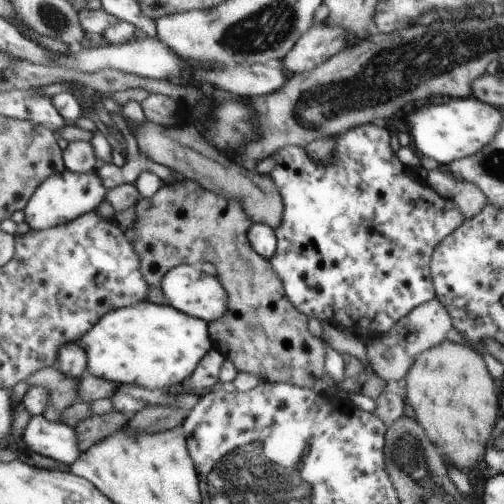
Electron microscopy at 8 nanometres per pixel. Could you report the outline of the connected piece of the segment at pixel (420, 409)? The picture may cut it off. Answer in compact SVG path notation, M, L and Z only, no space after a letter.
M445 338L417 354L404 379L404 396L415 413L414 420L421 424L447 460L462 472L480 462L497 420L498 395L481 356L471 347Z

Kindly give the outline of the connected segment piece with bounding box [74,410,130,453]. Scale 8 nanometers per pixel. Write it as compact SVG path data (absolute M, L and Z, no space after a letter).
M112 410L104 415L91 415L74 426L79 437L80 451L84 453L100 440L106 439L114 432L121 430L128 424L129 416L121 411Z

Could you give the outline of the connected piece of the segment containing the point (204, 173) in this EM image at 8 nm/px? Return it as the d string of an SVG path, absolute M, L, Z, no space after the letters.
M123 116L122 118L129 130L131 130L131 134L135 136L139 152L149 158L149 160L153 160L153 162L163 164L174 171L184 174L187 180L197 181L202 187L209 189L211 192L221 194L229 199L239 200L241 206L243 206L248 212L248 215L252 217L254 223L267 223L274 229L279 228L282 224L286 212L286 204L275 179L269 173L259 174L259 172L251 166L240 165L237 161L223 154L223 152L215 148L202 135L202 130L197 125L185 127L163 126L155 124L154 122L145 121L138 127L130 127L126 122L129 120Z

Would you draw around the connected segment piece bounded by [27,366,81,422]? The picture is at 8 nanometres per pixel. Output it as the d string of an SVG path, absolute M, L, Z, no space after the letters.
M56 366L42 368L29 376L31 387L45 387L48 390L49 404L44 416L52 421L63 422L63 412L69 405L79 400L76 390L81 378L73 378L61 372Z

